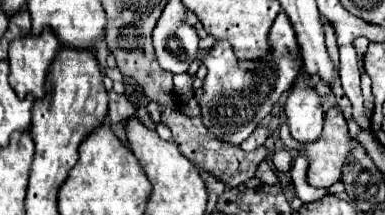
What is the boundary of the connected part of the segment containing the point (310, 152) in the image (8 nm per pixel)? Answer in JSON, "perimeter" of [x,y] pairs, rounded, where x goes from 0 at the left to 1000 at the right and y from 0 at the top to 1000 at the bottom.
{"perimeter":[[[855,507],[844,526],[844,591],[839,591],[839,628],[829,637],[829,656],[813,656],[813,665],[771,665],[751,609],[745,577],[730,581],[730,656],[735,665],[756,665],[756,693],[771,693],[777,712],[787,712],[797,740],[803,740],[803,795],[797,795],[797,842],[808,870],[860,870],[865,851],[886,842],[886,795],[901,758],[901,730],[912,721],[912,693],[917,693],[917,647],[906,637],[906,609],[901,609],[901,572],[896,572],[896,544],[881,507]]]}

